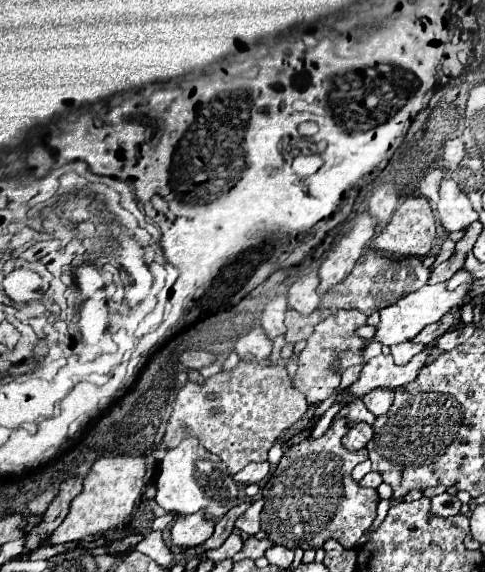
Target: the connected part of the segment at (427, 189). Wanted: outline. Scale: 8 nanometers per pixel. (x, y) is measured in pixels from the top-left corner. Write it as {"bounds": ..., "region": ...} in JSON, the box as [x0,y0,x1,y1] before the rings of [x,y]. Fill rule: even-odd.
{"bounds":[419,169,443,205],"region":[[[435,169],[431,173],[427,173],[421,181],[419,181],[419,193],[431,203],[435,205],[435,185],[439,189],[439,181],[443,179],[443,171],[441,169]]]}

